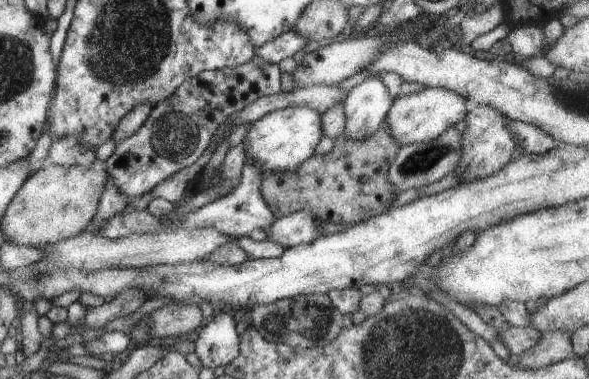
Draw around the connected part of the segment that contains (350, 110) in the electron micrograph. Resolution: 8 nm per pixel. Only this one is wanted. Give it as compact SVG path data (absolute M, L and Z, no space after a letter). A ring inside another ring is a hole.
M368 76L360 84L350 88L342 108L344 108L344 132L352 140L366 140L382 124L388 108L393 102L381 76Z

